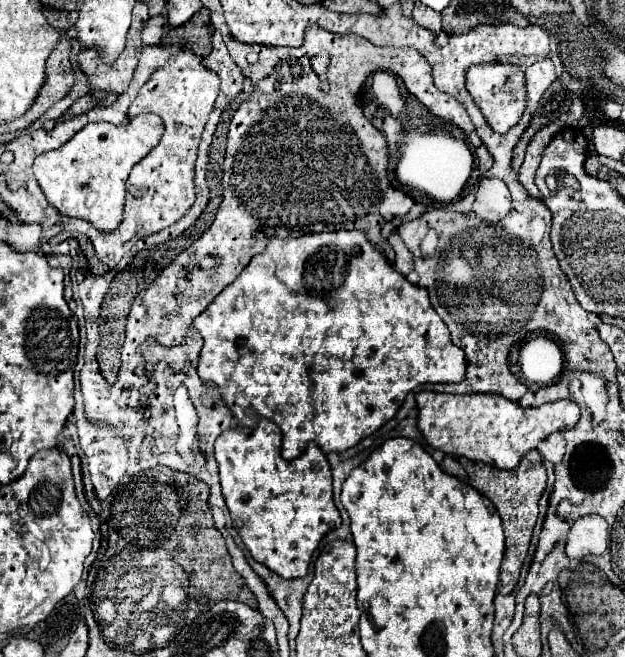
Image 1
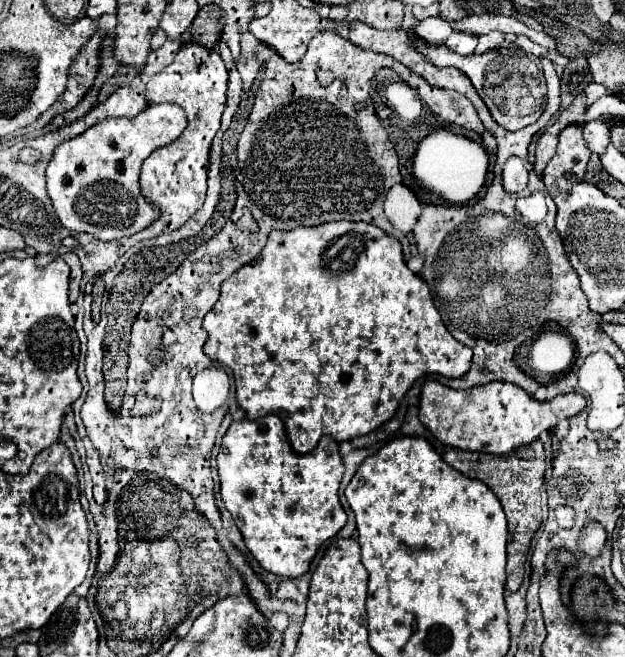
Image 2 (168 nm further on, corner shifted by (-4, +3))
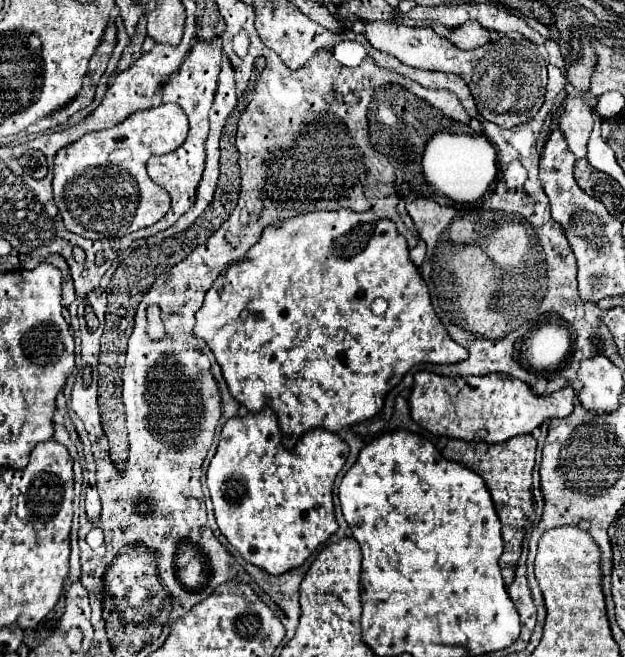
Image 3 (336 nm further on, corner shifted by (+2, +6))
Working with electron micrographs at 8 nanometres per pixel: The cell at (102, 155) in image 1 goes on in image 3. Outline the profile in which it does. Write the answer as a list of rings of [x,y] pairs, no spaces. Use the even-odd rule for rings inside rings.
[[[161,104],[151,110],[143,110],[135,116],[129,116],[129,120],[117,124],[115,128],[85,134],[77,142],[61,148],[55,156],[53,192],[55,192],[55,204],[63,216],[65,228],[83,238],[99,240],[99,238],[121,238],[135,230],[141,230],[159,222],[167,214],[171,198],[161,186],[157,186],[147,176],[145,166],[151,156],[177,150],[185,142],[185,138],[187,138],[185,112],[177,104]]]

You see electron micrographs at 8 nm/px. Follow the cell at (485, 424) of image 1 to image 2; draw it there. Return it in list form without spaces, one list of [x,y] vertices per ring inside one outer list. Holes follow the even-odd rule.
[[[427,381],[421,391],[419,419],[443,445],[465,449],[465,451],[485,451],[493,455],[507,455],[517,447],[529,445],[539,439],[543,431],[553,429],[561,419],[569,419],[585,409],[585,397],[579,393],[557,395],[551,401],[539,403],[527,391],[513,383],[487,383],[465,391],[447,389],[437,381]]]

